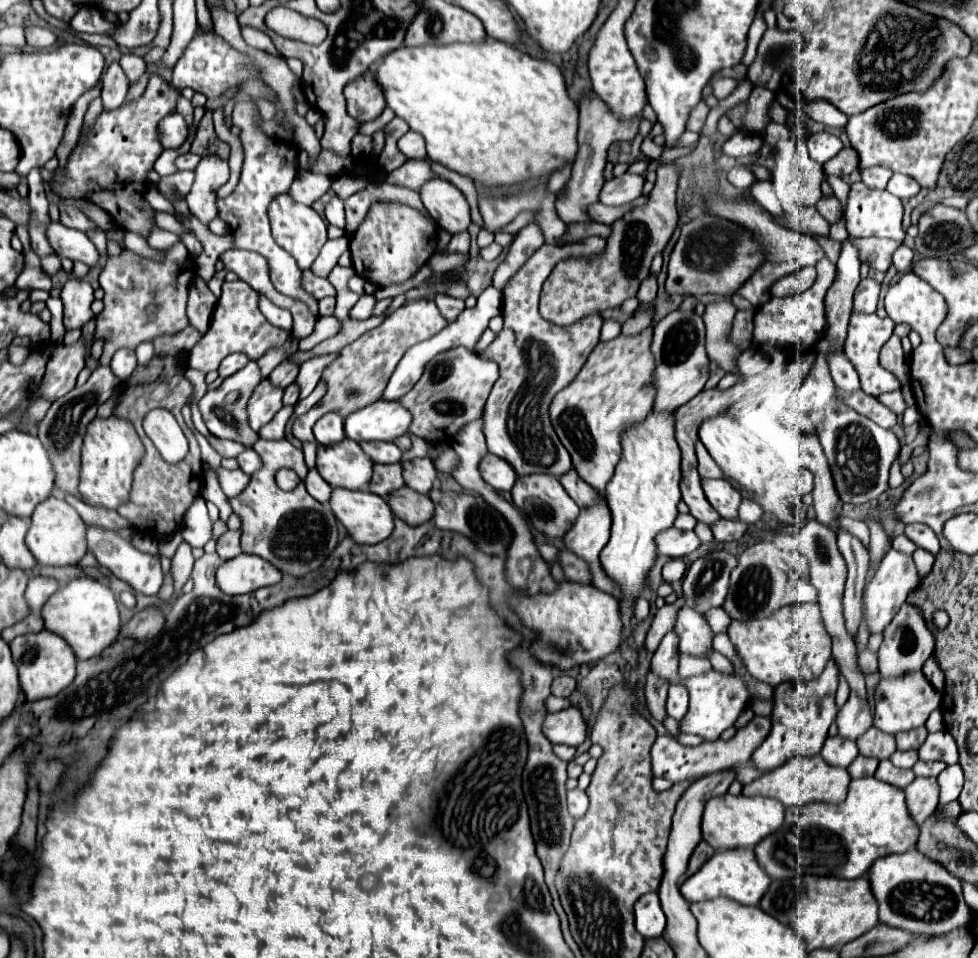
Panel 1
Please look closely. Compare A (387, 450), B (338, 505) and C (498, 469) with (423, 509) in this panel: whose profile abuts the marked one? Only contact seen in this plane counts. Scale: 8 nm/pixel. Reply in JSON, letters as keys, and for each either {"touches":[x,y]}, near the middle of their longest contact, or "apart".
{"A":"apart","B":{"touches":[390,507]},"C":"apart"}

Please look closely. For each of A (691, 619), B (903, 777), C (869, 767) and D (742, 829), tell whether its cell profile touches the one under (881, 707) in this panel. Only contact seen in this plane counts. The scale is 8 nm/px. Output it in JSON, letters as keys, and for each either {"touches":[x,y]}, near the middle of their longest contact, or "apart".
{"A":"apart","B":"apart","C":"apart","D":"apart"}

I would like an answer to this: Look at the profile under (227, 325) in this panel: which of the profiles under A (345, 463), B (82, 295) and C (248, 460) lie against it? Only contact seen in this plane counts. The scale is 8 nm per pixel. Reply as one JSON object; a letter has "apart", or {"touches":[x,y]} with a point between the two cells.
{"A":"apart","B":"apart","C":"apart"}

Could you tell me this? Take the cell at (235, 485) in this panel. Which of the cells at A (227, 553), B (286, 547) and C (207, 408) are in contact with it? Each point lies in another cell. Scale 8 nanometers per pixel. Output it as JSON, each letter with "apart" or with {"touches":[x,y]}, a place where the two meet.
{"A":"apart","B":{"touches":[242,490]},"C":"apart"}

